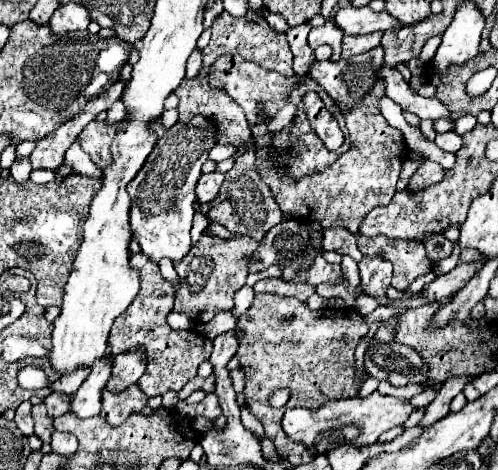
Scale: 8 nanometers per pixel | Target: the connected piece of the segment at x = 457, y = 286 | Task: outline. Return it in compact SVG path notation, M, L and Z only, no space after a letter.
M476 261L458 263L450 273L440 275L436 281L428 283L424 287L424 297L426 299L438 299L438 297L454 295L456 291L460 291L472 279L472 275L476 275L476 271L478 271Z

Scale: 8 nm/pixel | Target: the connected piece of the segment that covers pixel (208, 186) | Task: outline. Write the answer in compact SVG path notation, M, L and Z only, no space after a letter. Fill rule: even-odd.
M224 173L202 175L200 181L198 181L198 185L196 185L196 197L198 197L198 201L200 203L208 203L208 201L216 199L222 181L224 181Z

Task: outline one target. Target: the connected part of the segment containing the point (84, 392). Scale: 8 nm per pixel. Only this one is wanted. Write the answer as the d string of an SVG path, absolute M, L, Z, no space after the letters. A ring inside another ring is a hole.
M114 355L100 357L96 361L96 365L92 365L92 373L82 383L78 393L72 397L72 411L78 417L94 417L100 413L100 409L102 409L100 393L110 379L112 363L114 363Z

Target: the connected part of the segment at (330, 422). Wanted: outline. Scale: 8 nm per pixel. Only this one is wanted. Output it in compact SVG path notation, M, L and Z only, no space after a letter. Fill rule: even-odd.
M374 391L368 397L354 397L354 399L340 399L340 401L330 401L318 411L306 411L306 409L286 409L281 421L286 435L294 441L304 441L308 445L316 445L318 453L328 453L330 449L352 443L352 445L368 445L378 439L380 433L402 425L410 413L416 411L416 407L408 399L396 399L396 397L384 397L378 391ZM346 425L358 425L360 435L354 441L346 441L342 435L342 429Z

